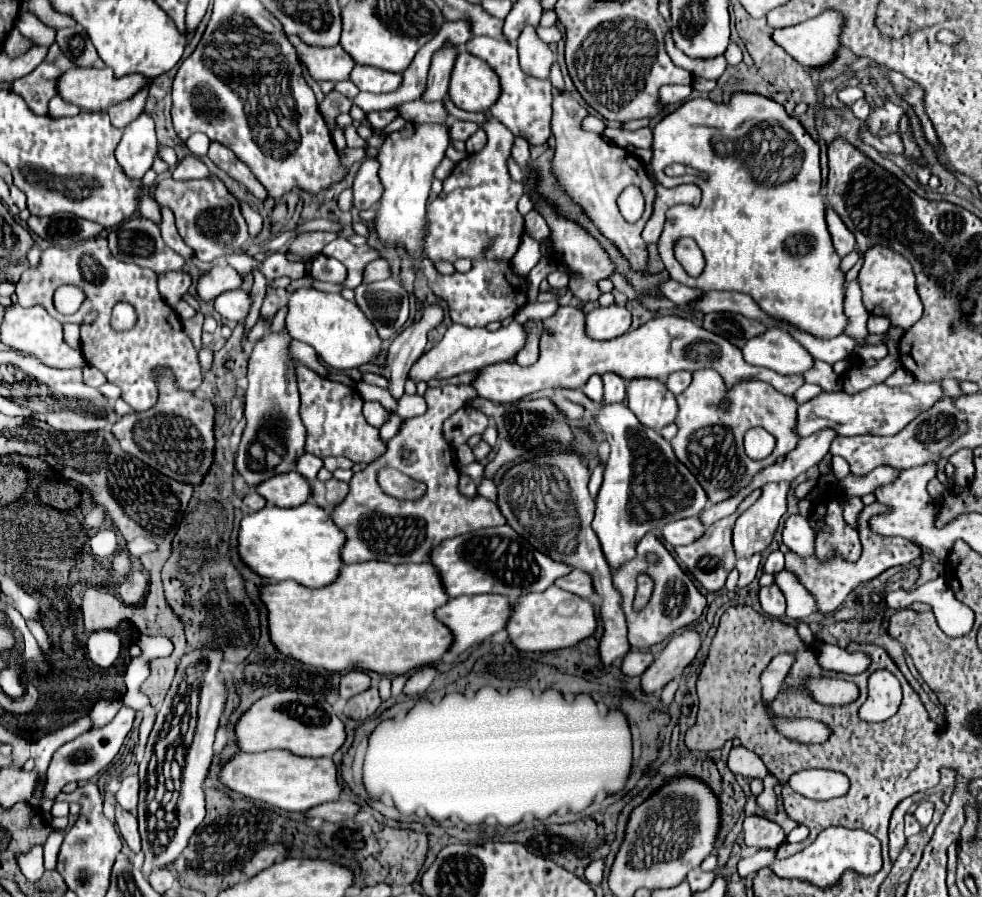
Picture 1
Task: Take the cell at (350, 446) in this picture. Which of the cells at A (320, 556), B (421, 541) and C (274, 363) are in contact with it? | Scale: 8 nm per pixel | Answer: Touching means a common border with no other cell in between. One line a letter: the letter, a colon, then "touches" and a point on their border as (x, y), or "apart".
A: apart
B: touches (379, 457)
C: touches (299, 407)

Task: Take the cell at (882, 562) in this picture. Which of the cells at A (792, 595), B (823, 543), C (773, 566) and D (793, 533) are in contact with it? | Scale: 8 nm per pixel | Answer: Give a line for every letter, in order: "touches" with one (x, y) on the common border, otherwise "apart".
A: touches (805, 588)
B: touches (841, 555)
C: touches (784, 561)
D: touches (800, 554)

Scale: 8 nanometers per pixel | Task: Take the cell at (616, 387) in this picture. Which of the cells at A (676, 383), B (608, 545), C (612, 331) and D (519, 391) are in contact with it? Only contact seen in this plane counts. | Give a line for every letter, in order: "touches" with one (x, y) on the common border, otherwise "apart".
A: apart
B: touches (611, 403)
C: apart
D: touches (616, 373)

